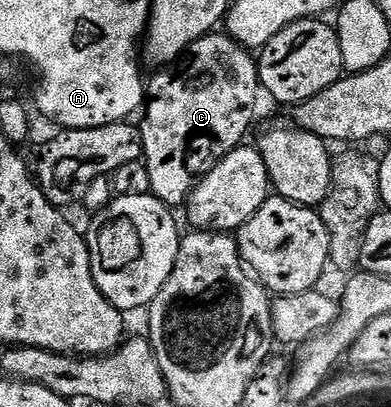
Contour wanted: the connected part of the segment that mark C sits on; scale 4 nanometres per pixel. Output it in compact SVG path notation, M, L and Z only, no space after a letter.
M211 32L191 44L190 47L186 49L185 54L178 59L173 69L162 68L155 74L158 75L156 75L151 82L149 79L148 82L148 97L144 102L144 115L146 114L146 119L140 122L140 129L142 131L142 158L144 159L144 163L146 162L146 174L150 177L150 186L148 186L149 193L159 198L164 205L171 208L178 208L189 199L190 193L194 191L199 178L205 176L212 168L216 168L216 164L220 159L224 156L228 156L230 151L243 145L245 138L242 137L249 132L250 125L254 122L254 109L258 106L258 94L260 95L258 64L255 55L247 50L246 47L239 46L229 34L225 32Z

